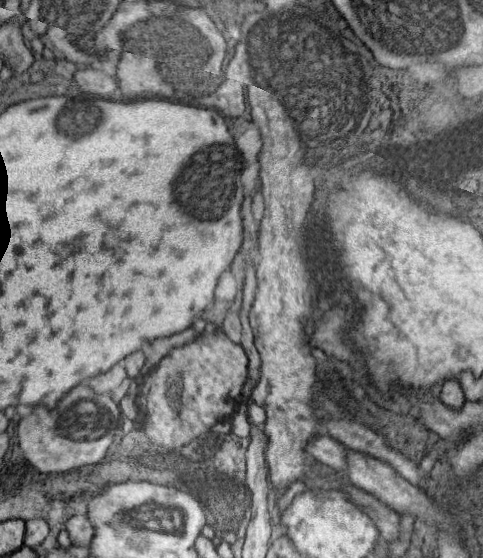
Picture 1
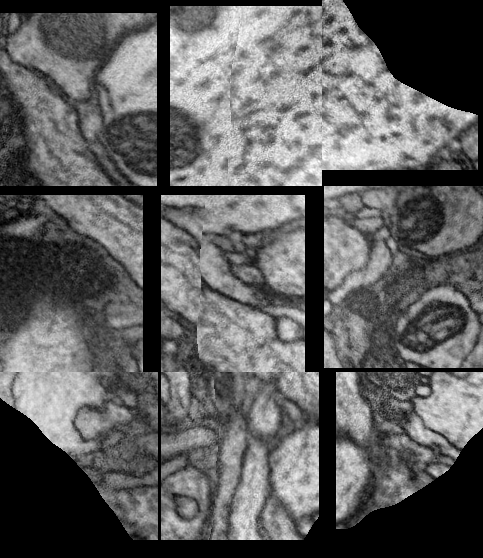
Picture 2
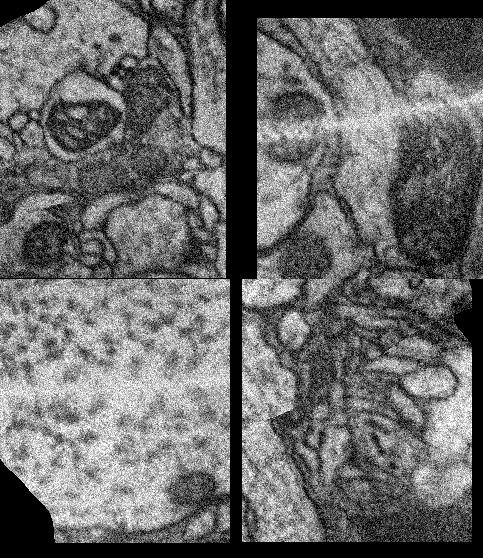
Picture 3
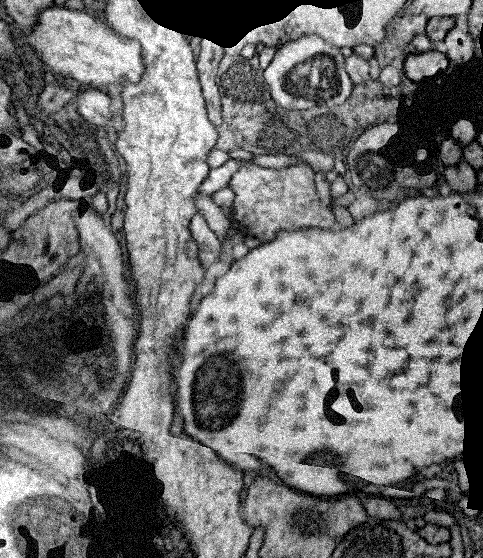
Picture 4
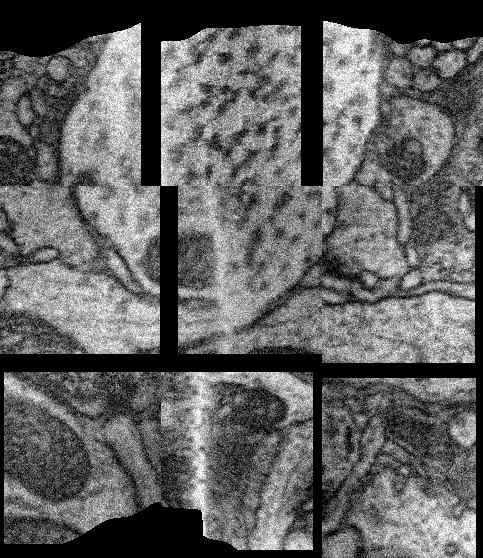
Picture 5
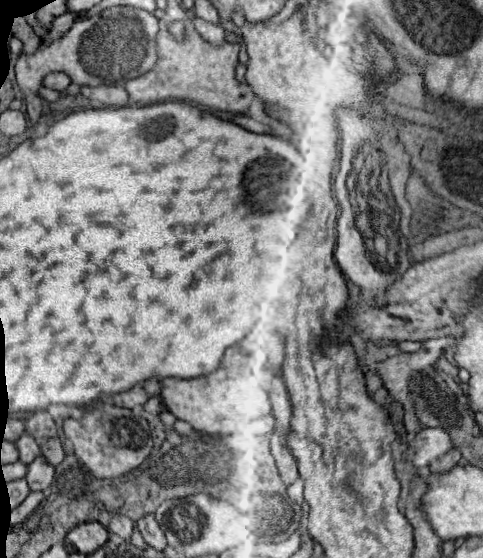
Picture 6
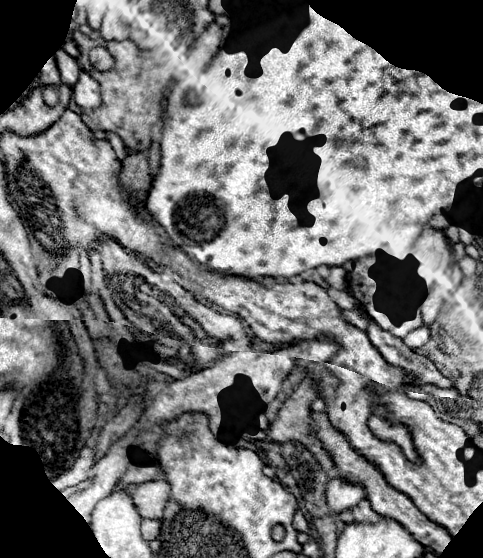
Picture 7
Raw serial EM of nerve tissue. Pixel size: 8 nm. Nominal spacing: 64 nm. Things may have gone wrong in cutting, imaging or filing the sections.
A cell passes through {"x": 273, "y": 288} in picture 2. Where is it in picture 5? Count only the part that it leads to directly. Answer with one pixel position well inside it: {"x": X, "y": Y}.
{"x": 365, "y": 240}

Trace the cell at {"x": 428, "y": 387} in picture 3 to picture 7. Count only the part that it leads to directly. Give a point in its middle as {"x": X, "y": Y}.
{"x": 151, "y": 498}

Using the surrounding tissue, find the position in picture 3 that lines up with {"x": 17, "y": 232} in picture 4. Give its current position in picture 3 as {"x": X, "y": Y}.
{"x": 402, "y": 424}

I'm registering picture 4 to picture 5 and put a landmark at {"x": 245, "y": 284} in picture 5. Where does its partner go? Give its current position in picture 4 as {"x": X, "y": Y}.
{"x": 209, "y": 338}

